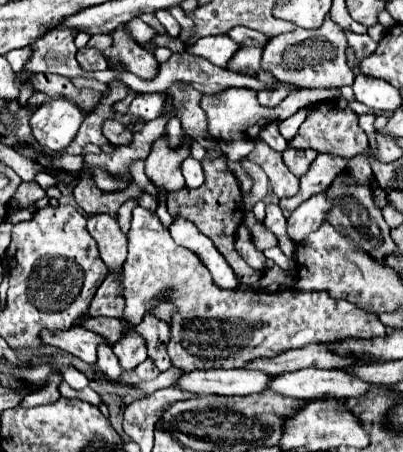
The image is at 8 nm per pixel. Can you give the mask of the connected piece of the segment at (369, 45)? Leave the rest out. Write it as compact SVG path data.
M343 30L349 45L355 51L354 67L357 67L359 61L370 55L377 48L378 43L374 42L368 34L355 34L348 30Z

